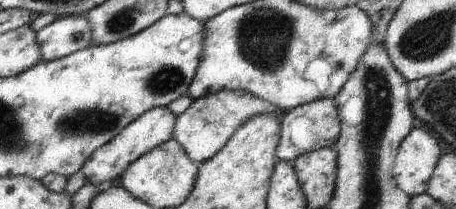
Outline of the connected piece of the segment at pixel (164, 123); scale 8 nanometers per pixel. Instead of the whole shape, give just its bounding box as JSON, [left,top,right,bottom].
[81,107,176,188]

